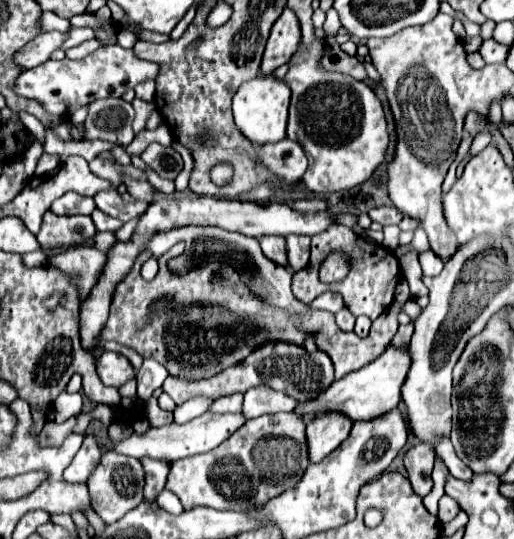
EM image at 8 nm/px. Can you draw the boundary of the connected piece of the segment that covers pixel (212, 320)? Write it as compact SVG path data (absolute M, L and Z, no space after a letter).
M183 242L177 243L158 258L160 270L150 282L140 276L140 268L150 258L150 252L138 256L132 272L116 286L110 318L100 336L100 340L114 340L130 346L144 358L152 356L164 364L170 376L204 380L240 364L256 346L268 340L284 340L302 346L306 336L316 332L316 344L332 358L336 380L340 380L380 356L398 330L398 314L402 312L400 302L394 302L378 320L374 320L366 338L358 338L354 332L342 332L334 322L334 314L324 310L310 308L308 314L296 316L268 306L240 282L238 274L226 274L224 270L204 274L200 267L186 274L172 272L168 262L180 256L184 247Z

